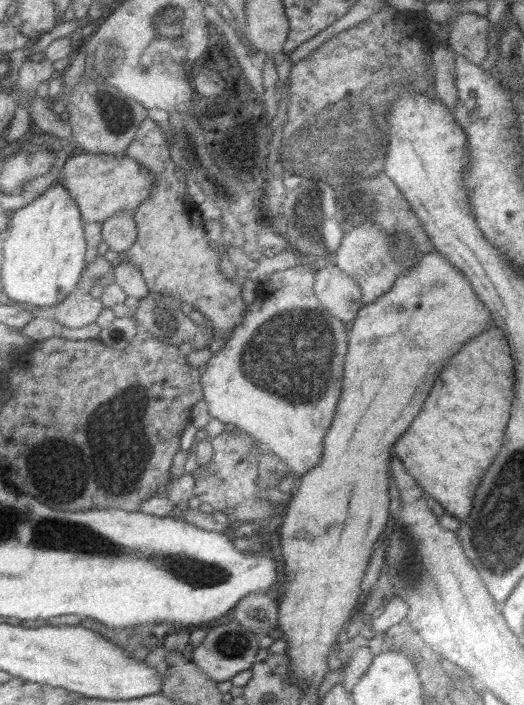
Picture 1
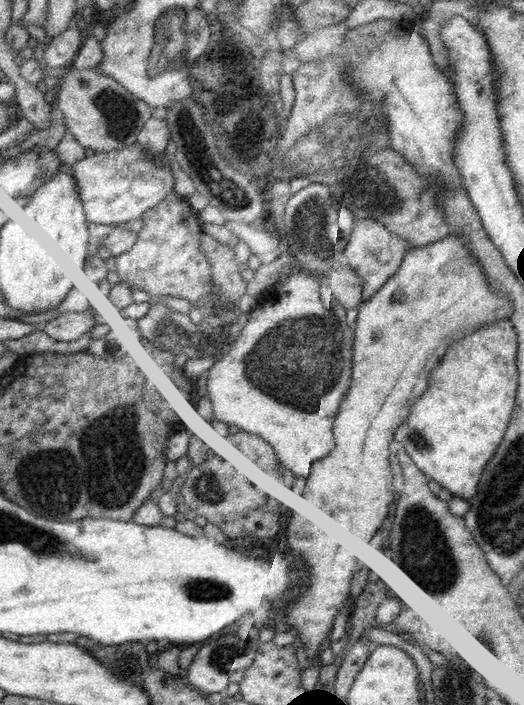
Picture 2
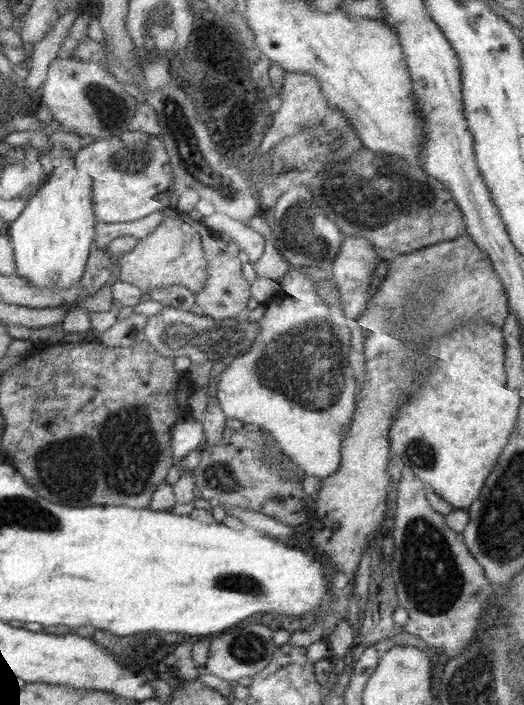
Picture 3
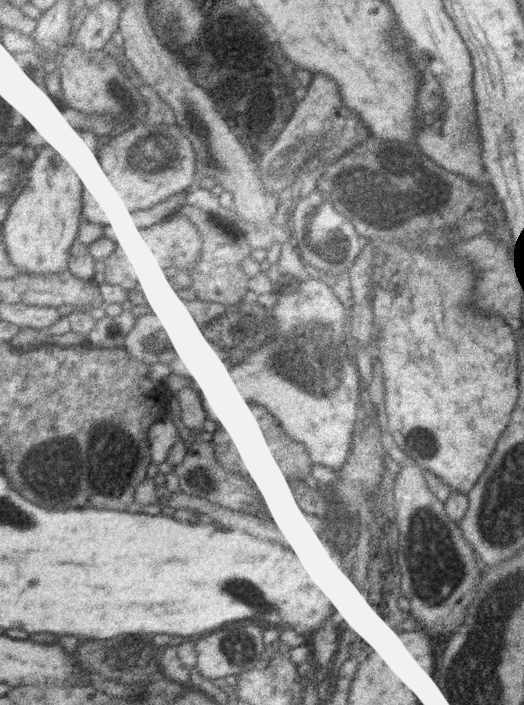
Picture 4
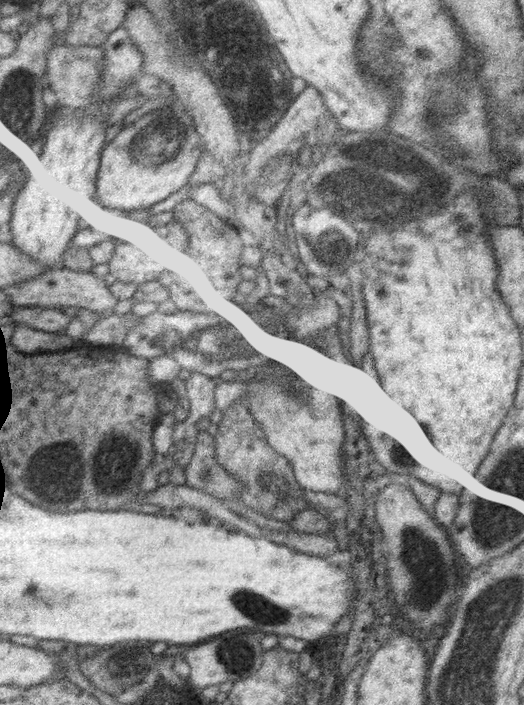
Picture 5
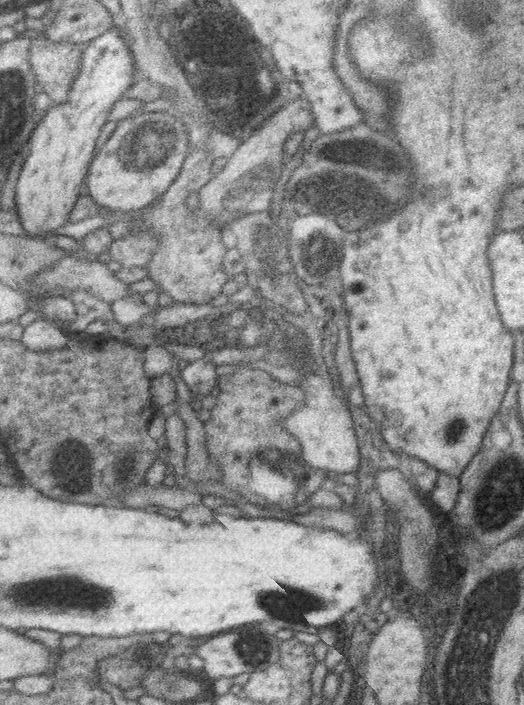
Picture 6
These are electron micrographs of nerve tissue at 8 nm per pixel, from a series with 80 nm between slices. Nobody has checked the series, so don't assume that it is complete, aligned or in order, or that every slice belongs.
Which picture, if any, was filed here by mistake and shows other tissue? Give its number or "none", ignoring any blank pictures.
none

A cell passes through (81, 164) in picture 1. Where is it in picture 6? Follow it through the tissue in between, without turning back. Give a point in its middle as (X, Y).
(144, 153)

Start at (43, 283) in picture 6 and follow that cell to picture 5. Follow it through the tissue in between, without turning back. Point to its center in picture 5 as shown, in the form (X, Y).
(60, 289)

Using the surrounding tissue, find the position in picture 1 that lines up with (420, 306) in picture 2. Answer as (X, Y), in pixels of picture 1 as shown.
(416, 316)

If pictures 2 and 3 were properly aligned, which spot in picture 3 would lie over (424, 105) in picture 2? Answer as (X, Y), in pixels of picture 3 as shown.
(405, 119)

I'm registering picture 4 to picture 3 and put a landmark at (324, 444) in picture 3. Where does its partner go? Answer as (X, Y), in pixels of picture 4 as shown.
(326, 434)

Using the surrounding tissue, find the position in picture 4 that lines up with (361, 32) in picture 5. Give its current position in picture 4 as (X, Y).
(371, 28)

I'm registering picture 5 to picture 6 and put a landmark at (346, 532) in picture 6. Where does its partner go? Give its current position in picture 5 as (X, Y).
(342, 551)

